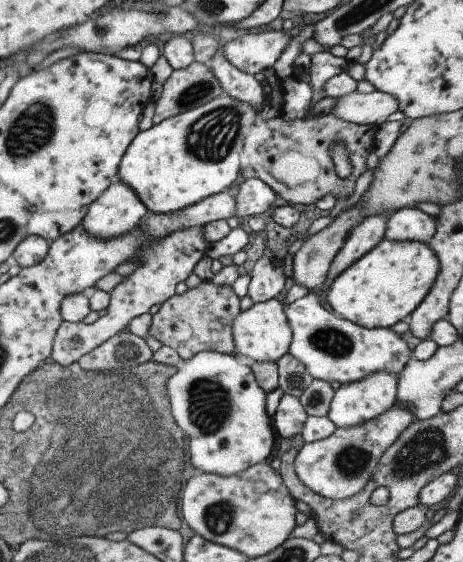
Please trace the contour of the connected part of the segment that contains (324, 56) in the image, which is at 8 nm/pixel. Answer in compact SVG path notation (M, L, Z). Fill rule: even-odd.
M320 51L310 56L311 66L308 70L310 76L309 89L312 90L312 98L307 106L308 114L315 102L324 97L322 84L335 74L346 70L347 60L344 57L335 57L329 51Z

